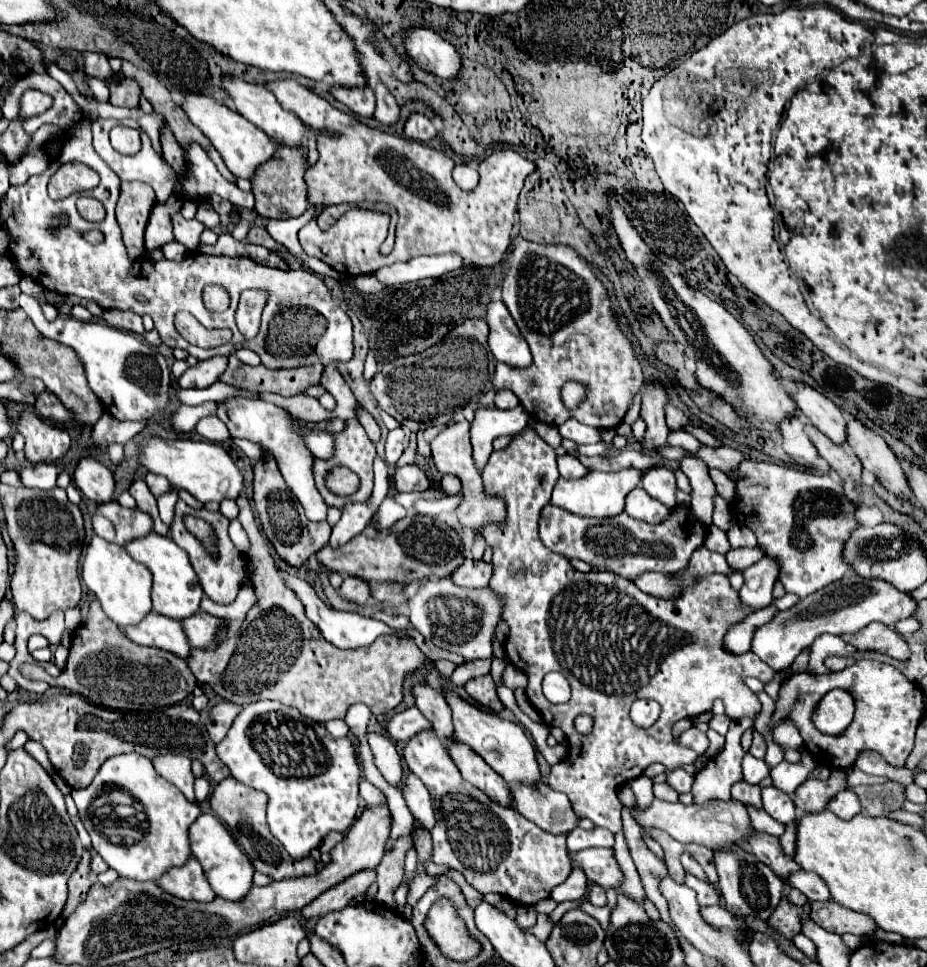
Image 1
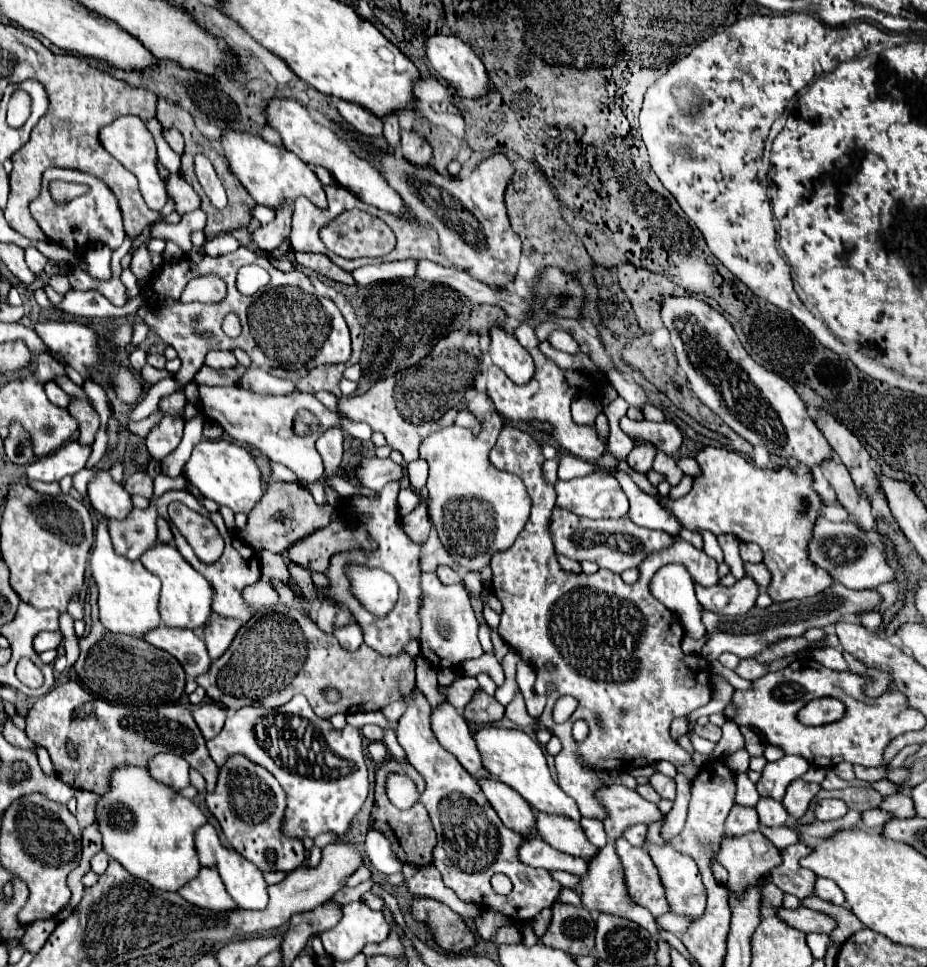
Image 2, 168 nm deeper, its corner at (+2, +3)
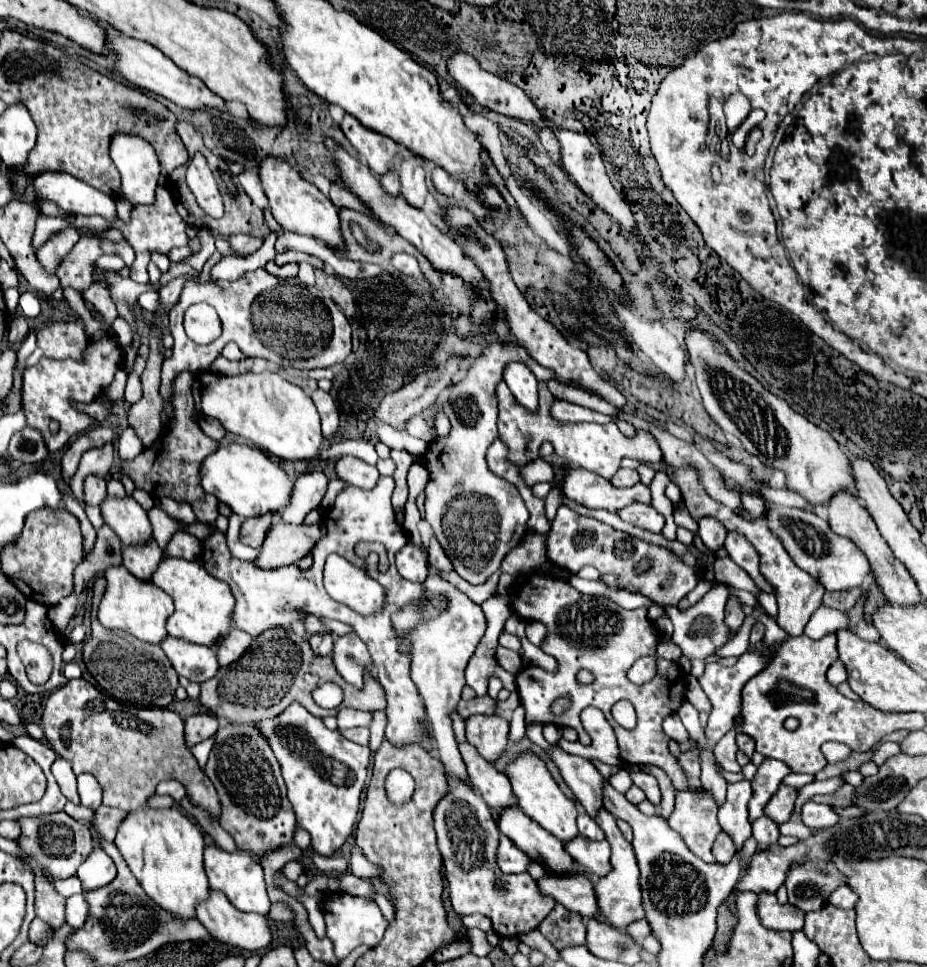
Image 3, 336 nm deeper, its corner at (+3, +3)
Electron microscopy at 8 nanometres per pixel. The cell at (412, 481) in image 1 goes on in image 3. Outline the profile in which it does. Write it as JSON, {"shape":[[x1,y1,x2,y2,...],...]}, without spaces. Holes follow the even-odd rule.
{"shape":[[345,455,335,463,335,471,341,481,359,489,373,489,379,479,379,471,375,465,369,465,353,455]]}

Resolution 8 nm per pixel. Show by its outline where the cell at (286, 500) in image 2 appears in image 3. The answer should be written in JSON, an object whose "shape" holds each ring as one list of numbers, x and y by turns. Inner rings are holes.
{"shape":[[273,513,245,519,243,525,241,525,241,537,239,537,239,539,241,539,245,545,249,545,249,547,259,549,259,547,263,545,263,539,265,539,267,531,269,531,271,517,273,517]]}

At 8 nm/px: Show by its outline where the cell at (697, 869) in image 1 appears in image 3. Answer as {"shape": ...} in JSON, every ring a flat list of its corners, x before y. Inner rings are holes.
{"shape":[[679,791,675,811,667,823,683,837,689,851,693,851,699,859,713,863,711,847,721,827,717,823,717,805,707,791,701,795]]}

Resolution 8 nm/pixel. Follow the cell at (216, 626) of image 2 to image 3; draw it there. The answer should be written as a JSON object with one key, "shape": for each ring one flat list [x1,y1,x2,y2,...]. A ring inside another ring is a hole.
{"shape":[[231,629,231,633,223,641,219,641,219,647,217,647,219,665,227,667,233,661,237,661,249,649,251,643,253,643,253,637,249,633,243,633,239,629]]}

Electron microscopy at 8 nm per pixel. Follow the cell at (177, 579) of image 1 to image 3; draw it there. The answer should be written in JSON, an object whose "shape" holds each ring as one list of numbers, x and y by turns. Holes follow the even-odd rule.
{"shape":[[167,557,153,573,153,583,163,589,175,603,175,613,167,619,167,633,185,641,213,647,221,637,227,637,233,627,233,593,227,583,215,579,199,561]]}

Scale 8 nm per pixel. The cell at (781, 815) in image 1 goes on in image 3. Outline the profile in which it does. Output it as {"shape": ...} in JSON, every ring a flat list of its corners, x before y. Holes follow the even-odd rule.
{"shape":[[759,817,755,823,753,823,753,837,757,839,759,843,759,849,769,849,769,845,777,843,779,839,779,829,777,829,777,823,773,823,769,817]]}

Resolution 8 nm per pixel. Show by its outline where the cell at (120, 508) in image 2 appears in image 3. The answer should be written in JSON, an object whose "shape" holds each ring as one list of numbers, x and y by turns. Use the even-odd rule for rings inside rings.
{"shape":[[107,497,101,505,105,523,117,533,123,545,143,545,153,537,147,511,133,501,133,497]]}

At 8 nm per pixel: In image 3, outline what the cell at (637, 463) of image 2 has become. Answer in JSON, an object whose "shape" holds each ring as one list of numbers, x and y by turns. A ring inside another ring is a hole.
{"shape":[[619,469,611,479,609,479,615,487,633,487,635,483,639,483,639,475,633,469]]}

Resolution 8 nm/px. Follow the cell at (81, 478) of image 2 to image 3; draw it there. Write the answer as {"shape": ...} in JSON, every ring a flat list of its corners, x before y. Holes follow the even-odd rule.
{"shape":[[95,475,87,476,84,483,84,503,89,503,91,506,99,506,105,497,107,497,105,479,99,479]]}

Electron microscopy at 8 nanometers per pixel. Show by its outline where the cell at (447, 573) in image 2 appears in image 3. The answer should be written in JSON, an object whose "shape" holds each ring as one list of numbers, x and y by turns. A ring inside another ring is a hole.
{"shape":[[431,537,431,543,429,543,427,553,429,553,429,563,431,563,433,567,437,567,437,569,441,569,441,571,451,571,451,569,453,569,449,557,445,557,445,551,441,549,441,545,439,545,439,541,437,541,435,537]]}

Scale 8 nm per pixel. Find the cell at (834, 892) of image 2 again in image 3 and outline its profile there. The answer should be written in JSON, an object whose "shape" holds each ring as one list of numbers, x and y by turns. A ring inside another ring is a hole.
{"shape":[[841,885,839,889,835,889,829,897,829,903,841,909,853,909,857,903,857,893,853,889,849,889,849,885]]}

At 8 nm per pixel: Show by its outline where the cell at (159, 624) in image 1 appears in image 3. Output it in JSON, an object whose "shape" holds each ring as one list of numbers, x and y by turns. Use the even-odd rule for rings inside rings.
{"shape":[[167,637,161,643,161,649,169,657,177,675,187,677,189,681,203,683,203,681,215,677,215,673,219,669,215,649,211,649,211,647,193,645,189,641,181,641,177,637]]}

